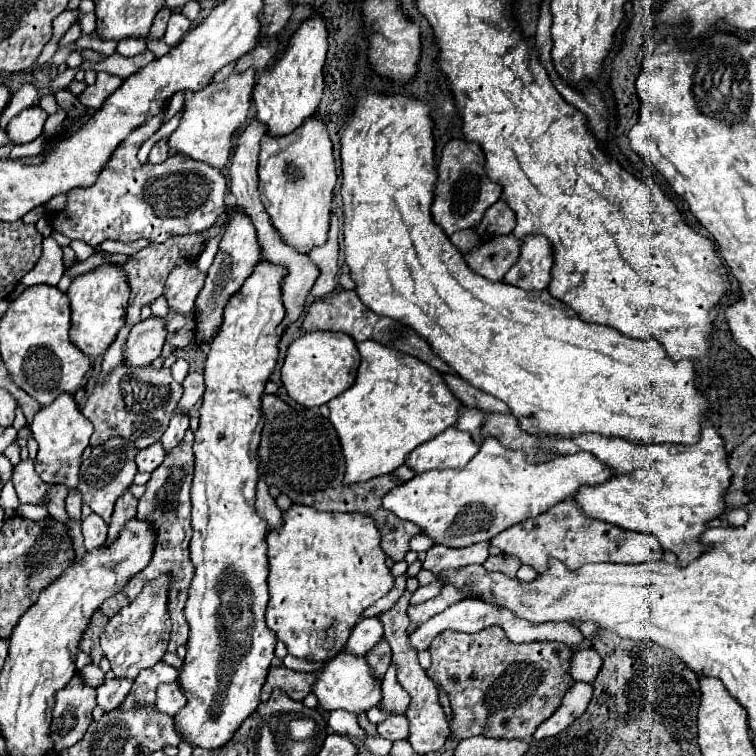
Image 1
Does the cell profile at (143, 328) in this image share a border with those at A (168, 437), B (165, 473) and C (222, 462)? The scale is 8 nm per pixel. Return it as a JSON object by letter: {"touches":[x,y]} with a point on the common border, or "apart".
{"A":"apart","B":"apart","C":"apart"}

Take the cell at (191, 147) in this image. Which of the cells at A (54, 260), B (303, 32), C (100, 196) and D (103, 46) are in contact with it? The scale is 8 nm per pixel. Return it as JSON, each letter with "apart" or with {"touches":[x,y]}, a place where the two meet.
{"A":"apart","B":{"touches":[252,89]},"C":{"touches":[200,161]},"D":"apart"}

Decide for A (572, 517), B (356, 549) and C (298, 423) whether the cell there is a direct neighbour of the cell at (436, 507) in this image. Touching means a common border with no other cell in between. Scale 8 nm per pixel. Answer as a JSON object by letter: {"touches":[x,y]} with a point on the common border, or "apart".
{"A":{"touches":[528,519]},"B":"apart","C":{"touches":[395,513]}}

